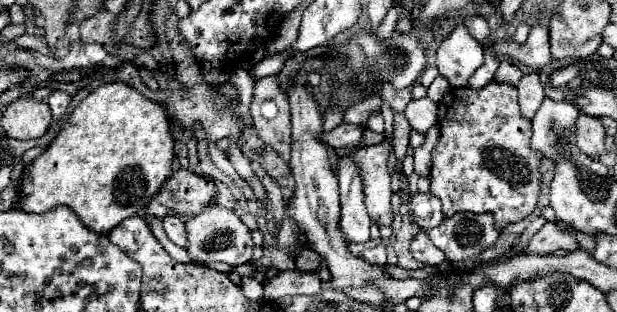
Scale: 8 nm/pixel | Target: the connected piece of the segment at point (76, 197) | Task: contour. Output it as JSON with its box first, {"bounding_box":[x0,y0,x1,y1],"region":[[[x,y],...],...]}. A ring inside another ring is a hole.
{"bounding_box":[19,82,175,234],"region":[[[111,82],[111,84],[103,84],[99,86],[97,90],[93,90],[85,100],[79,102],[79,106],[71,112],[71,116],[63,122],[63,128],[59,130],[57,138],[53,140],[53,144],[43,152],[39,154],[35,160],[31,160],[31,164],[23,170],[25,176],[21,180],[21,198],[19,198],[19,206],[27,212],[45,212],[45,210],[51,210],[53,206],[69,206],[81,220],[81,224],[97,234],[109,234],[111,228],[115,228],[117,224],[121,224],[125,218],[131,218],[135,214],[143,214],[149,200],[153,196],[159,194],[161,186],[165,184],[165,180],[171,176],[171,160],[173,160],[173,154],[175,154],[175,140],[173,140],[173,134],[169,132],[169,114],[167,114],[167,106],[159,104],[159,102],[151,102],[147,100],[145,96],[141,96],[137,90],[133,90],[131,86],[123,84],[123,82]]]}

